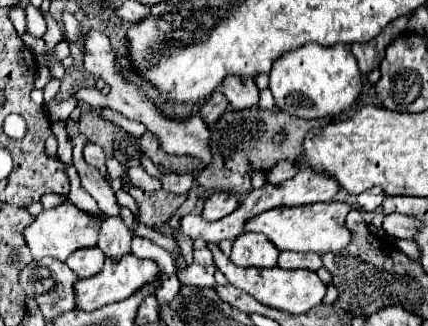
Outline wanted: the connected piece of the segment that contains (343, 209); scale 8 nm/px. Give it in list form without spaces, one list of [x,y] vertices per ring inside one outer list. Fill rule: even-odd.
[[[320,202],[320,204],[306,204],[296,208],[276,208],[268,210],[252,222],[248,222],[248,232],[262,232],[266,234],[278,250],[292,250],[292,252],[340,252],[352,242],[352,232],[346,228],[344,220],[350,212],[350,206],[344,202]]]

